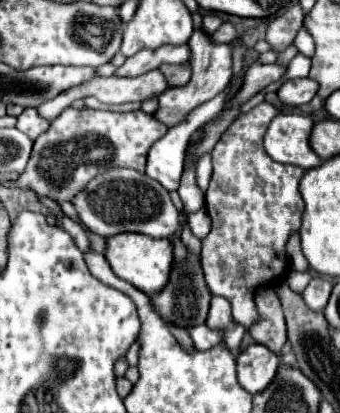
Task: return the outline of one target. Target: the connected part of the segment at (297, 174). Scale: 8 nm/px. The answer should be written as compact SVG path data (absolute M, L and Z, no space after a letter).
M264 101L258 107L254 107L250 113L236 119L224 131L224 135L216 143L216 147L220 149L216 151L214 147L212 151L214 169L210 177L210 187L206 191L206 211L212 219L212 231L208 233L206 239L202 239L202 269L204 269L206 285L214 295L222 295L232 303L234 321L242 323L246 329L258 317L254 307L254 291L264 283L274 285L274 281L284 281L284 277L280 275L284 275L290 267L284 245L290 233L300 229L302 209L304 209L304 201L298 191L298 181L302 179L304 171L292 165L282 165L272 161L270 157L266 157L266 151L262 149L262 137L266 133L266 125L276 115L278 111Z

